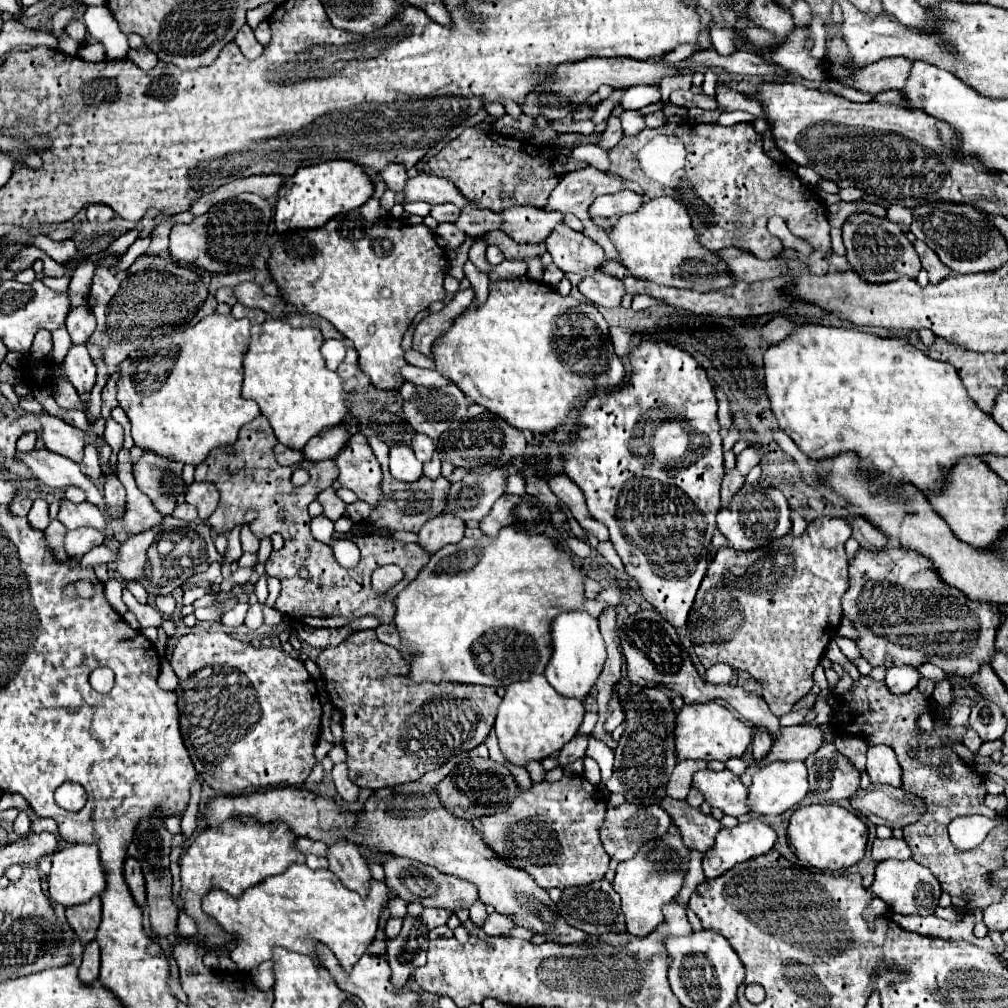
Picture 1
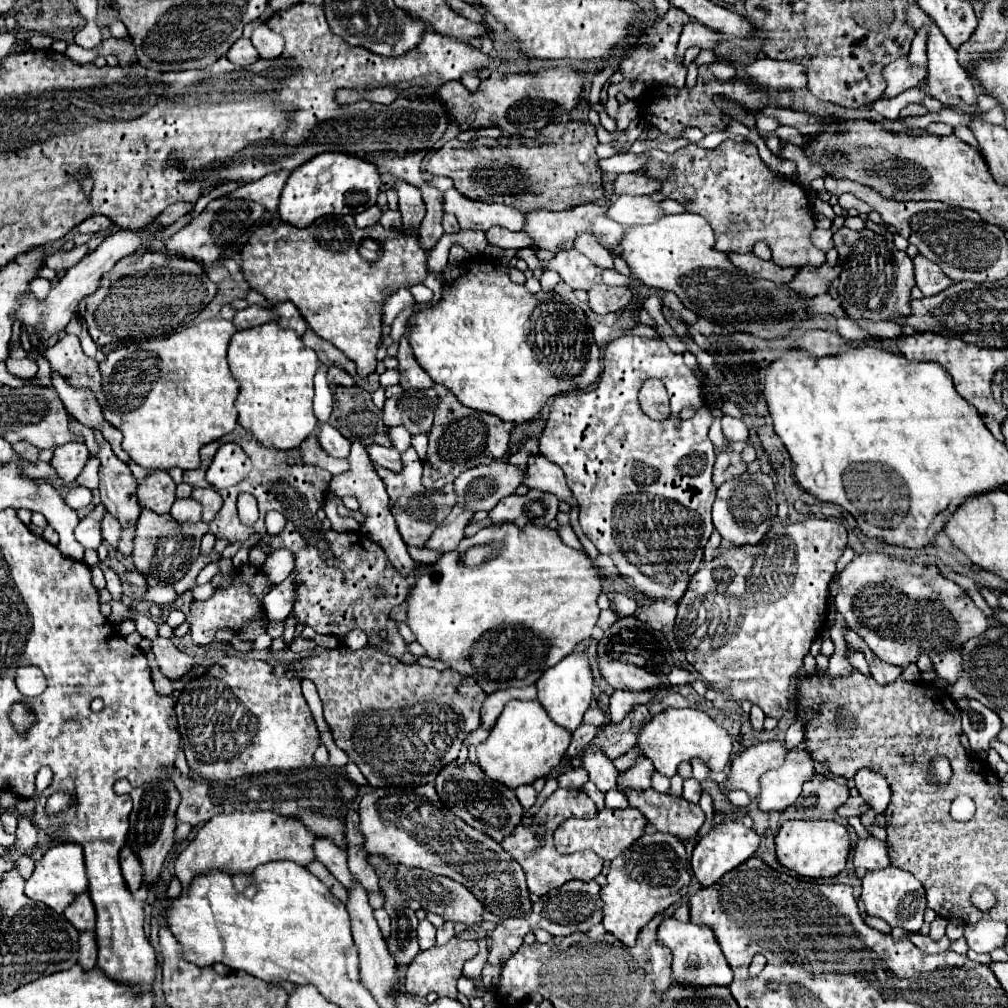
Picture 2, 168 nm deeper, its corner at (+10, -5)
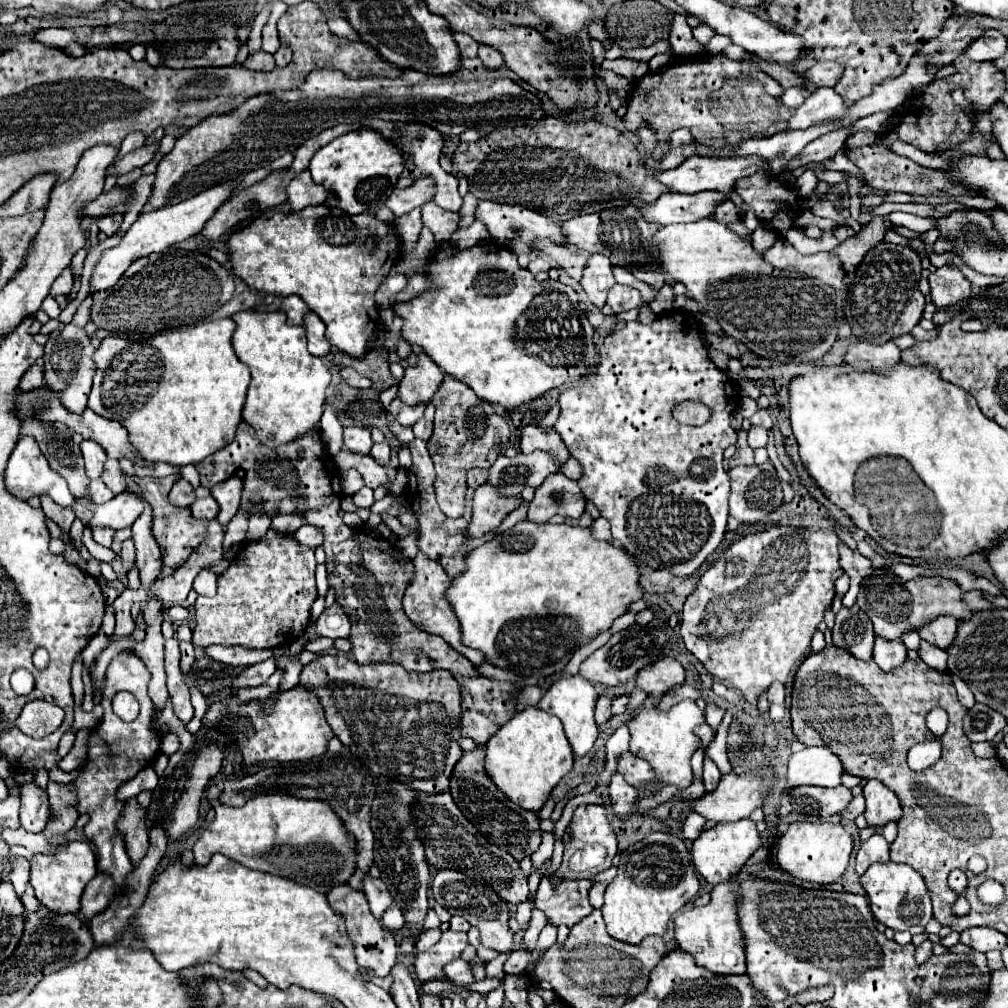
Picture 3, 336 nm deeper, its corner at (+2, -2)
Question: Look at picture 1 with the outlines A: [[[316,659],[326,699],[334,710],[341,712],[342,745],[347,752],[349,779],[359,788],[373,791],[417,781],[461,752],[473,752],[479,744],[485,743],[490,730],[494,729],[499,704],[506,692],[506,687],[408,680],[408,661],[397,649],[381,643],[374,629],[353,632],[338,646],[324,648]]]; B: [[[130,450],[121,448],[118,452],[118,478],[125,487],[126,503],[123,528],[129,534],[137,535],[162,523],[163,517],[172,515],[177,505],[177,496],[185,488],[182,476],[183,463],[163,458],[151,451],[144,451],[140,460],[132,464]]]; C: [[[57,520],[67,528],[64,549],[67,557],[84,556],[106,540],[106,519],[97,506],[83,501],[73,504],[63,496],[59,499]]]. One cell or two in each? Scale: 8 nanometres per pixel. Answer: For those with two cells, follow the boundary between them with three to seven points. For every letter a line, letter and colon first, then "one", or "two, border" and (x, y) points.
A: one
B: two, border (132, 464), (131, 474), (136, 485), (163, 516)
C: two, border (68, 531), (76, 527), (92, 526), (104, 533)

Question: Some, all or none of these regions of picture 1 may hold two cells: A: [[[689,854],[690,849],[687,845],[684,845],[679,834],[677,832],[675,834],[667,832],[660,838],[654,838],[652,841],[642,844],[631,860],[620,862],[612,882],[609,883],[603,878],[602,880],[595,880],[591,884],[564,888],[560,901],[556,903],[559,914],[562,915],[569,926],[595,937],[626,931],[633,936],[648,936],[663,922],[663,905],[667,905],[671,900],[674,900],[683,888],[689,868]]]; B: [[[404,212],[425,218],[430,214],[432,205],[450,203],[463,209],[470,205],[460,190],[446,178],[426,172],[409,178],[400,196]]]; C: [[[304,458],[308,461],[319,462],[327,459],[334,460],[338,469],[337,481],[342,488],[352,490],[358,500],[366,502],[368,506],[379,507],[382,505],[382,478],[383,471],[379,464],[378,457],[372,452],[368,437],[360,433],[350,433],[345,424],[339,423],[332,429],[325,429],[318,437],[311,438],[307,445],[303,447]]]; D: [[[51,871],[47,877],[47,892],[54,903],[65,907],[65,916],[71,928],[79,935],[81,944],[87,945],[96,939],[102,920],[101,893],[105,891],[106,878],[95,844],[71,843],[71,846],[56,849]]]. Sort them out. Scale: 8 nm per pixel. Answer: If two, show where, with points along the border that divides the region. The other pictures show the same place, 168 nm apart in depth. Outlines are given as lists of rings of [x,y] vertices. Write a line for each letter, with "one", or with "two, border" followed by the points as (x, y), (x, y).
A: two, border (610, 883), (612, 889), (619, 896), (619, 905), (626, 930)
B: two, border (401, 201), (421, 200), (431, 205)
C: two, border (353, 434), (344, 447), (334, 459)
D: two, border (99, 895), (96, 894), (83, 903), (69, 905), (65, 909)

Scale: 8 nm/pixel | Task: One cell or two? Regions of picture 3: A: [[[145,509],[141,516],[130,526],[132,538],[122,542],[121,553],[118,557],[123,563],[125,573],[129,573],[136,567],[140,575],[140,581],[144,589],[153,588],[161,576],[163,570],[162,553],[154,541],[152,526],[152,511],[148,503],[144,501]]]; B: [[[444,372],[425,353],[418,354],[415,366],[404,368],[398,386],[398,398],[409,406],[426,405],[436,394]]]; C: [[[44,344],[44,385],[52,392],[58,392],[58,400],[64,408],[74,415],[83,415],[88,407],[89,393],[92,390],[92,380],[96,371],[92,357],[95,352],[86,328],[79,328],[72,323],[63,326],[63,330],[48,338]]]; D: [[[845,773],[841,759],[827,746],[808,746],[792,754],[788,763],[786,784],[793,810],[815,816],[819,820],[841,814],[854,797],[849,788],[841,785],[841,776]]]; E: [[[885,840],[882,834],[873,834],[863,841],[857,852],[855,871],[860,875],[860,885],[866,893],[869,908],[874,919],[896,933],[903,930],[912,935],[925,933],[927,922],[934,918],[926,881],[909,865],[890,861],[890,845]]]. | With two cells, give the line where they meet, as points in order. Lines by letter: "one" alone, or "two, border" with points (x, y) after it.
A: two, border (131, 538), (135, 551), (136, 566)
B: one
C: one
D: two, border (840, 785), (826, 787), (800, 784), (788, 788)
E: two, border (889, 861), (875, 862), (860, 875)

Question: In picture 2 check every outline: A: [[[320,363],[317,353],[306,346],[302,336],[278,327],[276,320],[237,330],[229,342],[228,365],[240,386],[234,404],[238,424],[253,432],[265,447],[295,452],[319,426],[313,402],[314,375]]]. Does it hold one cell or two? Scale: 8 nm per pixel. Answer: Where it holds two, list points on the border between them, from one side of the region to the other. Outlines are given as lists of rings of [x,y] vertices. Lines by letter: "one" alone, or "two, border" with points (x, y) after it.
A: one

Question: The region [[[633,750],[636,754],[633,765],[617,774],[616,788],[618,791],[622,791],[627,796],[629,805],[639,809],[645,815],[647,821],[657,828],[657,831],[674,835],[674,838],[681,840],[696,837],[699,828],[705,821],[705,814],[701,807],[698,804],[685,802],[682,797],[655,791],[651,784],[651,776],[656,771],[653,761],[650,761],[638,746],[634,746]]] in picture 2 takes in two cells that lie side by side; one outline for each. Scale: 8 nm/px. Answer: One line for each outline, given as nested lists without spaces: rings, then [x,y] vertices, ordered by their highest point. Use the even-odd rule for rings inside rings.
[[[634,746],[633,750],[636,754],[633,765],[627,770],[618,772],[616,778],[616,788],[623,794],[628,790],[646,791],[652,788],[651,776],[656,771],[653,761],[650,761],[638,746]]]
[[[653,788],[646,791],[628,790],[624,794],[629,805],[639,809],[657,831],[674,835],[674,838],[696,837],[705,821],[701,807],[685,802],[682,797],[658,793]]]

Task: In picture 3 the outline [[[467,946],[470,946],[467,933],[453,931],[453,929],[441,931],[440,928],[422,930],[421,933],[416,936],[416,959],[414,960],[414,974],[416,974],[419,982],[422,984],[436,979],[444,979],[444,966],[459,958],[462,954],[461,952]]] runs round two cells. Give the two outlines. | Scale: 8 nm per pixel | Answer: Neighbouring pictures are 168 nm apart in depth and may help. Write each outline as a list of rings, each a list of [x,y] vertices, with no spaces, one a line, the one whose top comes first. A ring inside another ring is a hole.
[[[440,928],[422,930],[416,936],[415,953],[425,952],[429,948],[435,946],[439,939],[441,939],[442,931]]]
[[[446,929],[435,946],[425,952],[415,953],[414,967],[419,982],[426,983],[444,979],[444,966],[461,956],[461,952],[470,946],[467,933]]]

